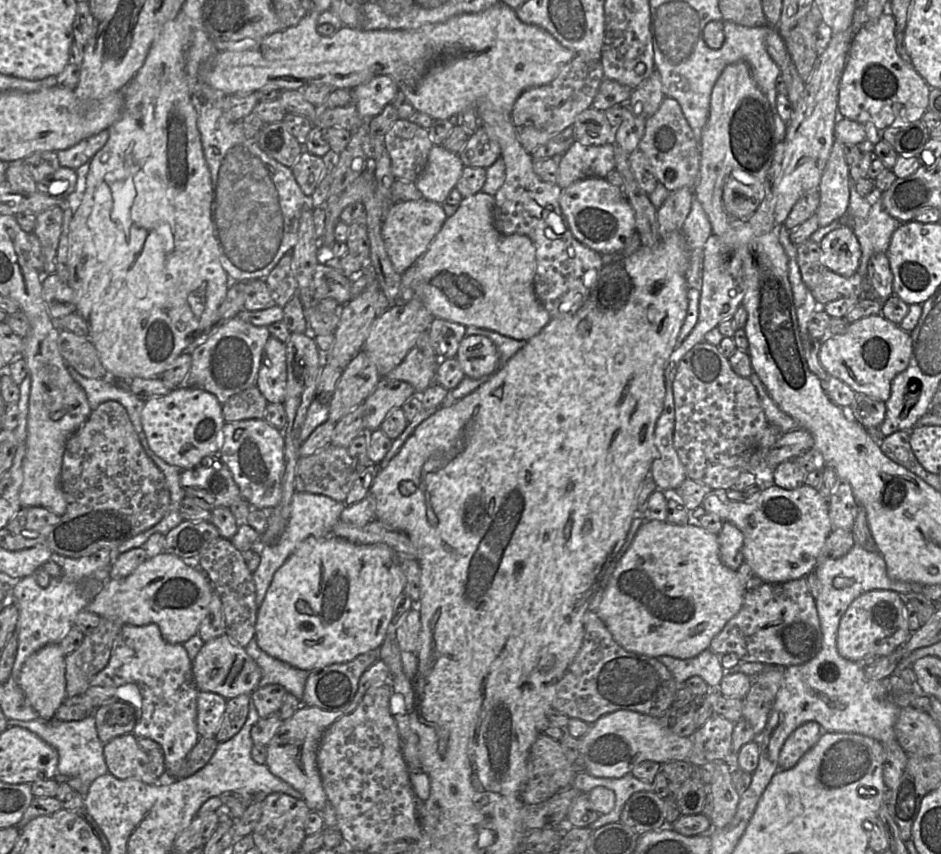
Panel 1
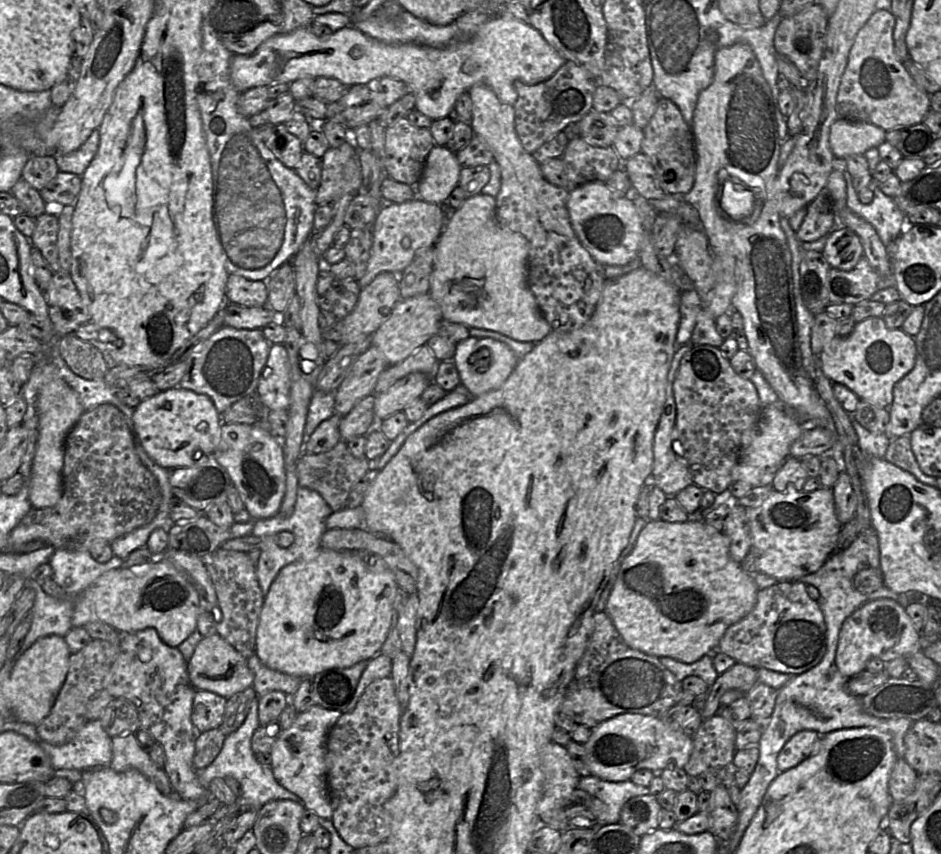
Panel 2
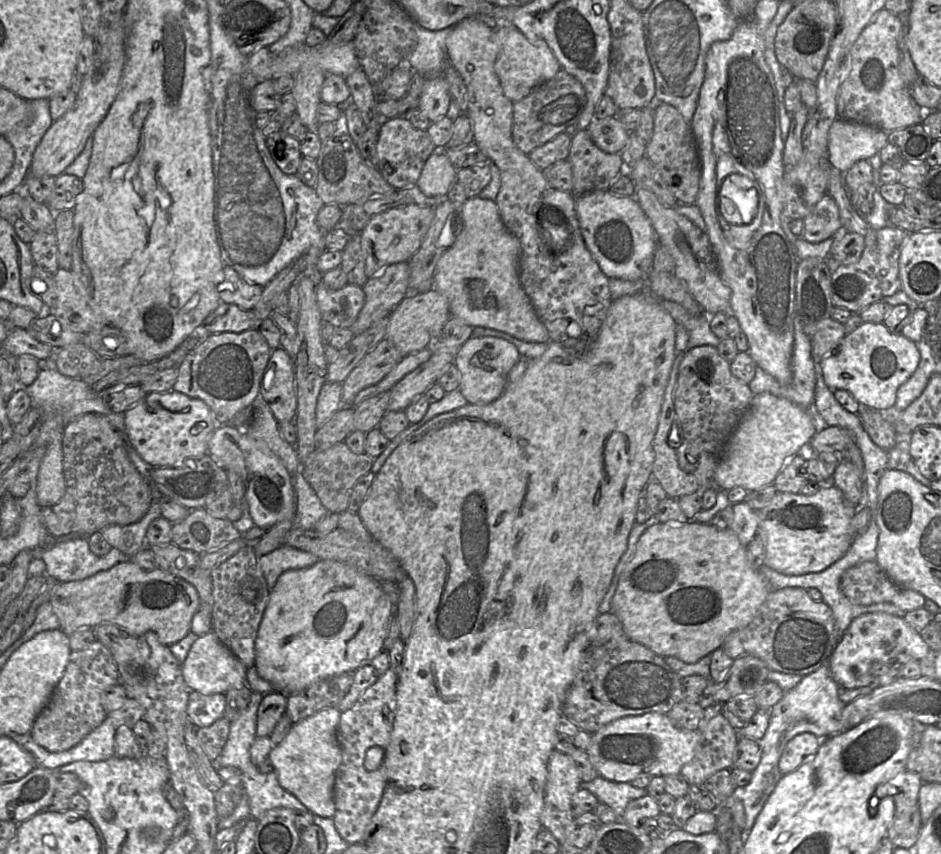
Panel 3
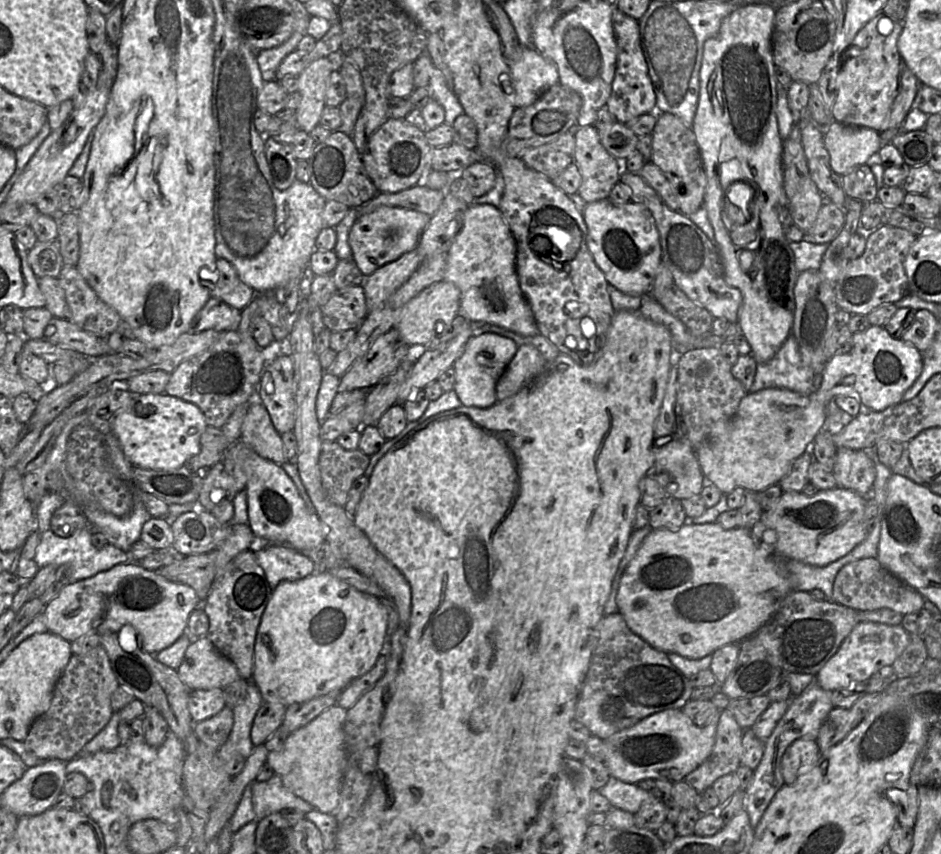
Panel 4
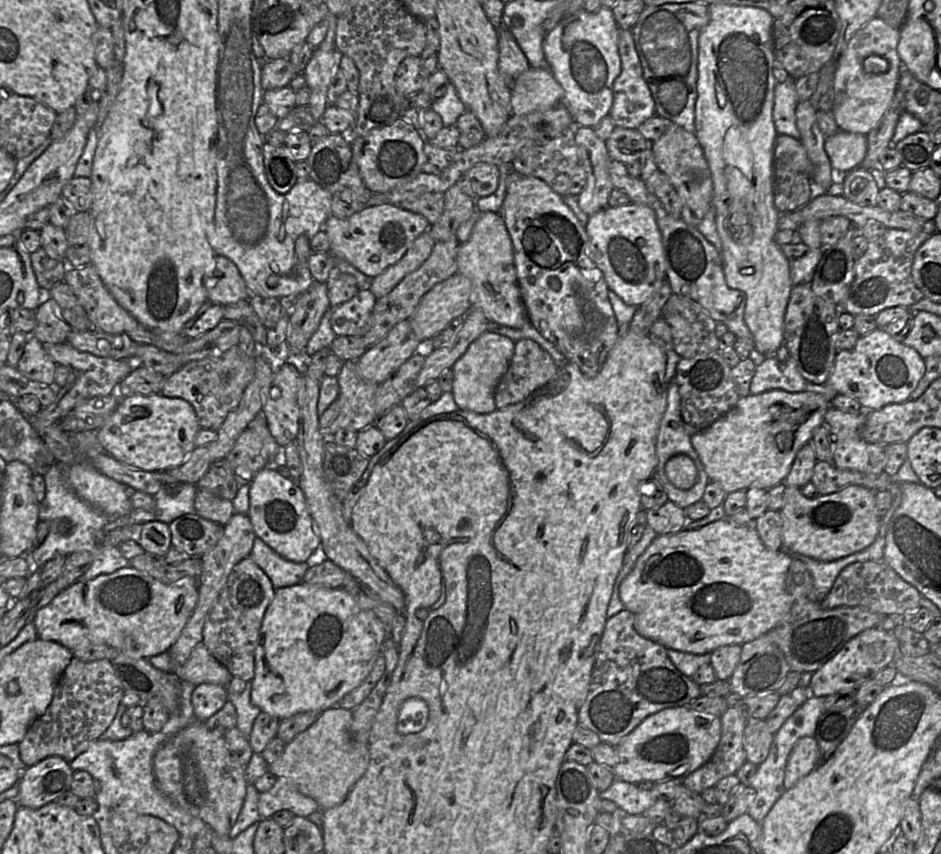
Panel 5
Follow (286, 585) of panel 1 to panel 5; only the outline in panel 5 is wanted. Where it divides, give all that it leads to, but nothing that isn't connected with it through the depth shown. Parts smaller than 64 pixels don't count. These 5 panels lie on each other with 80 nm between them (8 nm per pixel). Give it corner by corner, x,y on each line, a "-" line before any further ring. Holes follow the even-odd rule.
305,582
278,588
260,628
255,650
255,673
251,680
251,703
279,720
300,712
323,712
337,706
345,695
357,688
369,675
386,634
375,613
362,608
345,589

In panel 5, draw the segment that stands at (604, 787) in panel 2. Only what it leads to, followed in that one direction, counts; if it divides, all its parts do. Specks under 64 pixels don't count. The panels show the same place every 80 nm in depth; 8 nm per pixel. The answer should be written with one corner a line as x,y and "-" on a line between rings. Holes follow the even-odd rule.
615,779
608,789
599,793
601,799
613,801
623,814
642,815
658,799
656,786
645,791
637,784

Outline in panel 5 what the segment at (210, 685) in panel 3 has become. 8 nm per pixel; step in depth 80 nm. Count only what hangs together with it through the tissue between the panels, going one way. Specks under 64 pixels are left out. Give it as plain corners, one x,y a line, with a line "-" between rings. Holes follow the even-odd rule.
203,642
193,648
187,662
179,669
178,676
195,686
213,683
225,687
233,677
229,670
209,653

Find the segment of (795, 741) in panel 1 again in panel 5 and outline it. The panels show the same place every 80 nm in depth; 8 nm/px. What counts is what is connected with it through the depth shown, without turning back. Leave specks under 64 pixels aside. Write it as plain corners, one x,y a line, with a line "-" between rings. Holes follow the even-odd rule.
815,736
799,739
792,748
786,765
784,788
789,790
818,766
819,746

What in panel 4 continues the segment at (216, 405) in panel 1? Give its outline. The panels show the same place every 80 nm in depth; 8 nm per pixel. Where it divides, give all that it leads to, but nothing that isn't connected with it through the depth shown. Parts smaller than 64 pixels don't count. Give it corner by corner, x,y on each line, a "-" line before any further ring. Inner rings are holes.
146,393
141,395
133,395
127,407
120,414
116,415
111,420
111,432
119,440
123,453
125,457
130,461
130,463
138,468
148,468
153,470
171,470
171,469
177,469
185,465
189,458
199,453
201,449
200,437
207,427
208,425
206,423
204,414
197,405
182,400
178,397
168,395
166,393
161,393
161,394

